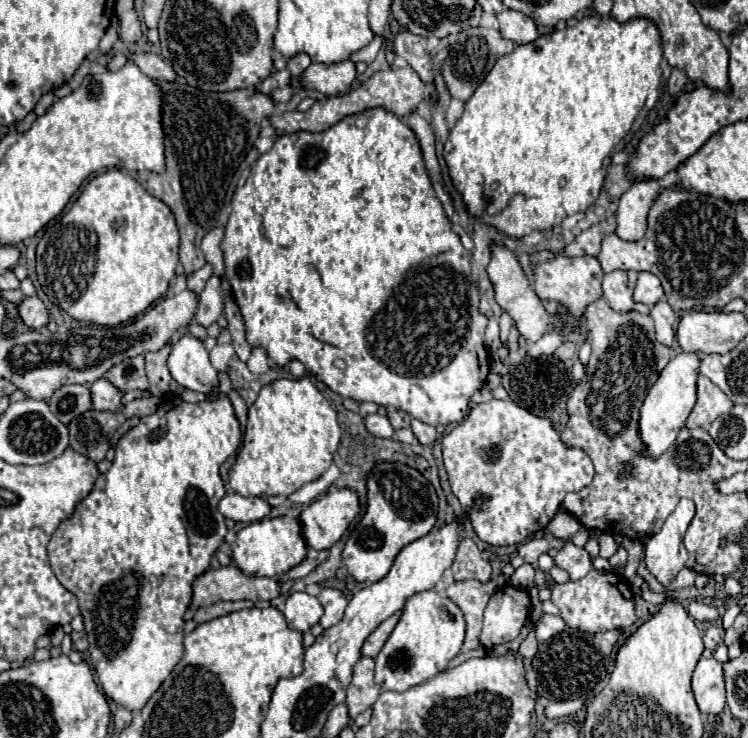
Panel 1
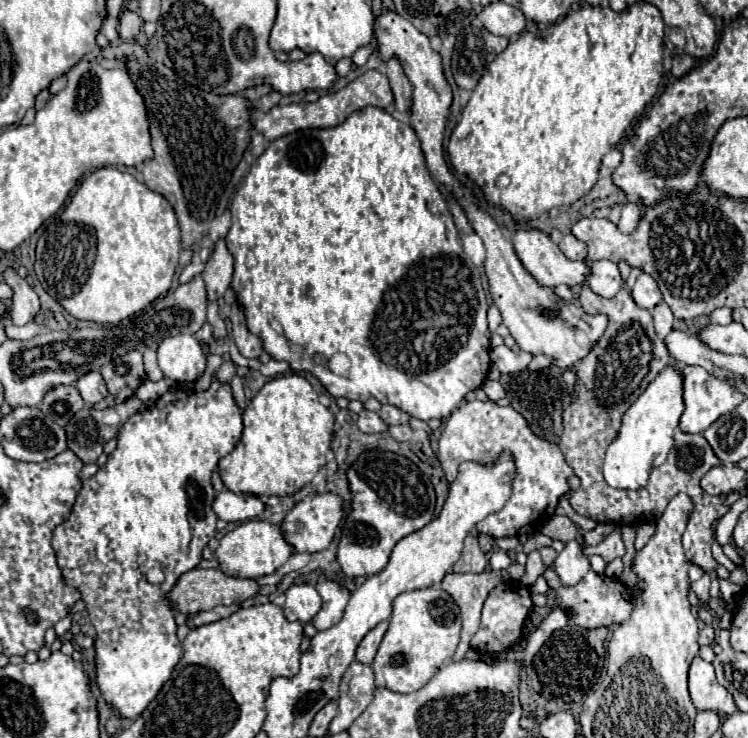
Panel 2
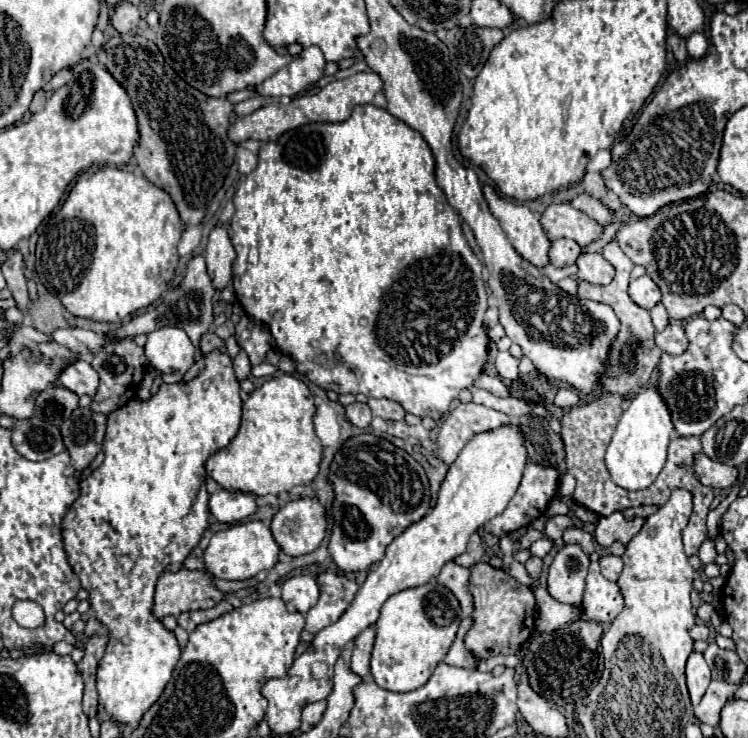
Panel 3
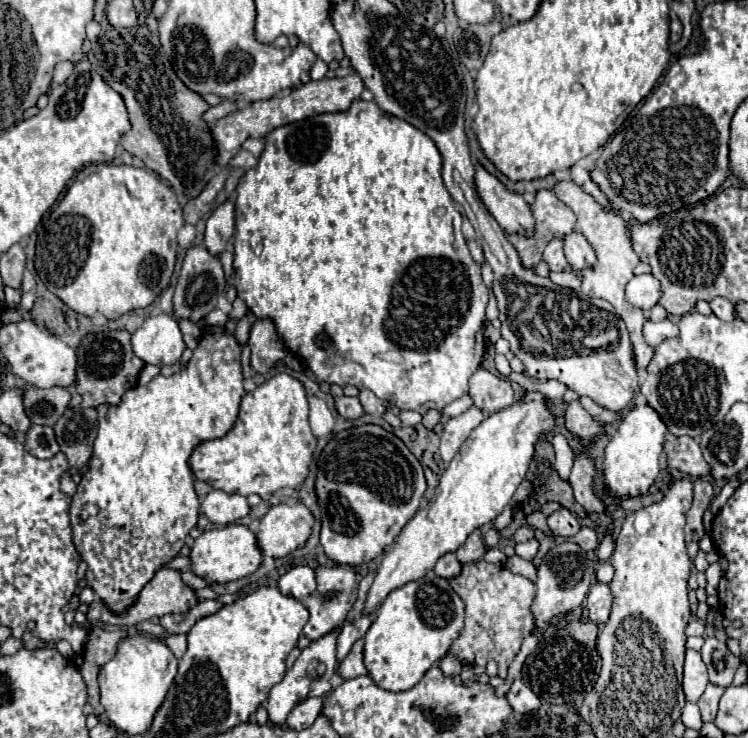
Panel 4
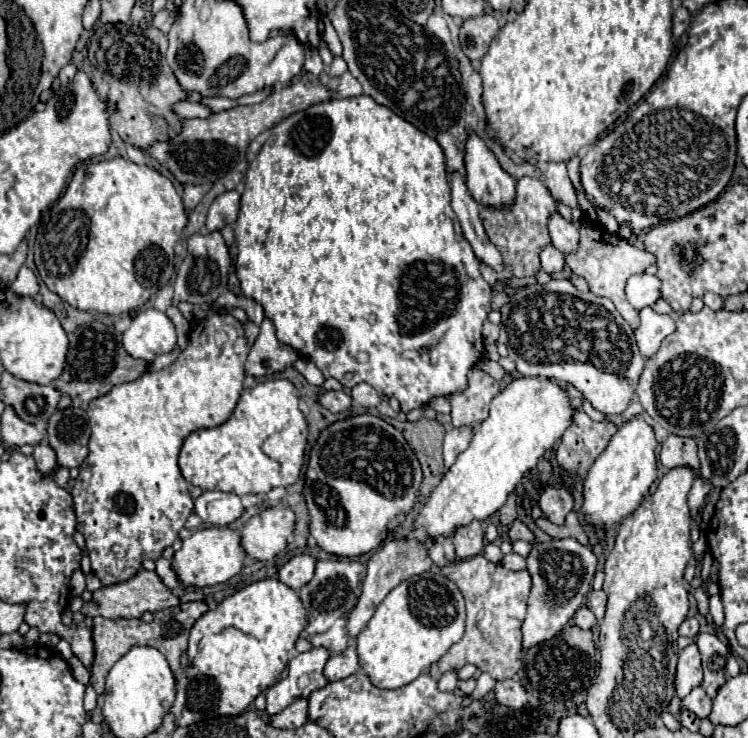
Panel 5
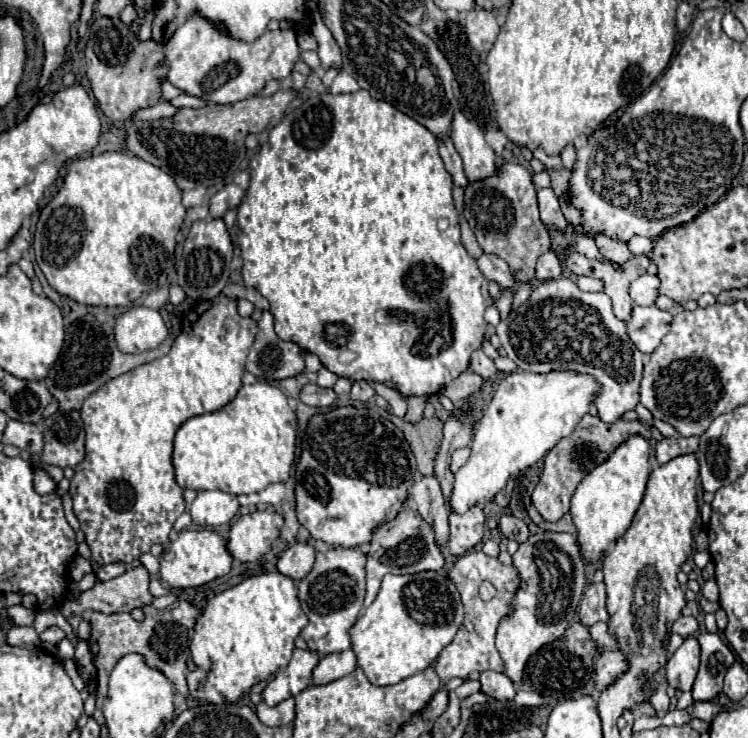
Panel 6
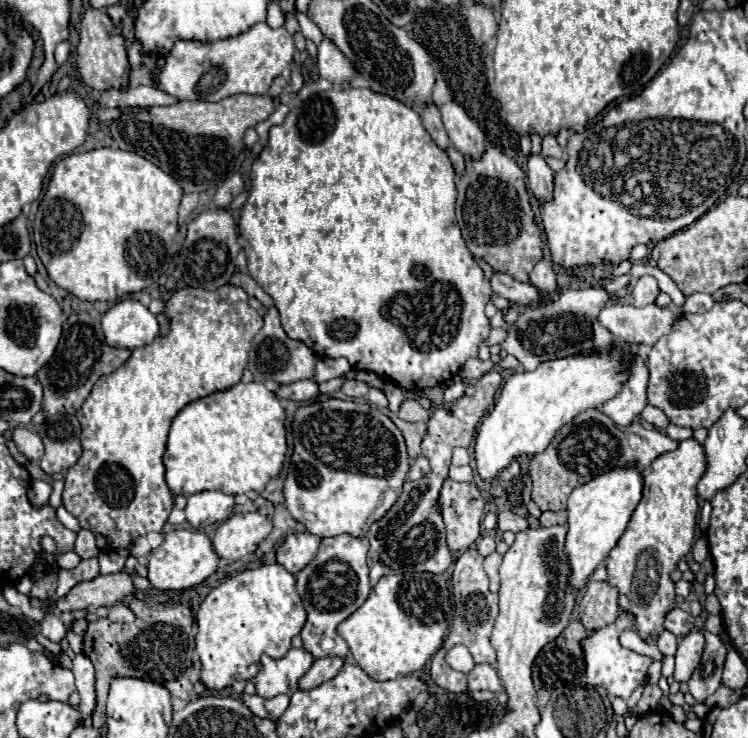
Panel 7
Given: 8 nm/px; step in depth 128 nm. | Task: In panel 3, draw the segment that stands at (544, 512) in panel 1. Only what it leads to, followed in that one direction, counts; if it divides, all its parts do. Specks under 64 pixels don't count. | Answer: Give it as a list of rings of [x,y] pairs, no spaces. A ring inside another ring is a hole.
[[[458,404],[448,418],[442,422],[442,428],[438,432],[438,454],[444,464],[452,464],[458,456],[458,452],[464,448],[464,444],[476,434],[490,428],[498,428],[502,424],[508,424],[510,418],[502,412],[496,412],[492,408],[480,406],[480,404]],[[528,462],[514,498],[510,500],[502,516],[496,516],[488,524],[484,524],[484,530],[492,532],[494,536],[502,536],[518,530],[520,526],[528,526],[546,510],[550,498],[556,494],[556,488],[558,472],[554,468]]]

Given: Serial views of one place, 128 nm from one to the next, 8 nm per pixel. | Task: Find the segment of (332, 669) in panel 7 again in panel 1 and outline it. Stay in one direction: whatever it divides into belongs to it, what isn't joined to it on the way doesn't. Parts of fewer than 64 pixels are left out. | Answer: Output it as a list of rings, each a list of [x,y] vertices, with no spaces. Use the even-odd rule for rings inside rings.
[[[396,612],[396,614],[390,616],[388,620],[384,620],[384,622],[382,622],[382,624],[380,624],[380,626],[366,638],[366,642],[364,642],[364,646],[362,646],[362,656],[374,658],[374,656],[382,650],[382,646],[384,646],[384,642],[388,640],[390,632],[394,630],[398,618],[400,618],[400,612]]]

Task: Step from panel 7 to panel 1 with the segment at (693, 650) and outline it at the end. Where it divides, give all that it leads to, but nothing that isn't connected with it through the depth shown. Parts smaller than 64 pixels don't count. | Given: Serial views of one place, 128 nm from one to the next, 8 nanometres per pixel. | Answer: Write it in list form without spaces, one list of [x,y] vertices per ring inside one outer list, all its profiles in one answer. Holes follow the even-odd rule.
[[[700,658],[692,674],[692,692],[702,714],[722,714],[726,706],[722,664],[714,658]]]

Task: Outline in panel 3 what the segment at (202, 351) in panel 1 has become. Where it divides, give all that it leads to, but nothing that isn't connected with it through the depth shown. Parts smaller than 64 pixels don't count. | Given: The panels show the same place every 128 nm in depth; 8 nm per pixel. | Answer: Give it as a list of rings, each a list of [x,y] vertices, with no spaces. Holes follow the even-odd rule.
[[[158,328],[146,336],[144,354],[156,370],[162,374],[182,372],[186,374],[194,364],[194,344],[188,340],[182,328]]]

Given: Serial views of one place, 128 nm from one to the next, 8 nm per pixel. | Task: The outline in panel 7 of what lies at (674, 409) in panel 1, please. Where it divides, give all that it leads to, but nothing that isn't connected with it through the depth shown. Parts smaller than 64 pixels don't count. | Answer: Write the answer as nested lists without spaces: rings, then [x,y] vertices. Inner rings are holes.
[[[616,468],[610,470],[578,488],[572,490],[568,498],[568,534],[566,534],[566,556],[572,588],[582,590],[596,570],[604,562],[608,552],[616,546],[618,538],[624,534],[626,524],[642,498],[642,474],[638,468]]]

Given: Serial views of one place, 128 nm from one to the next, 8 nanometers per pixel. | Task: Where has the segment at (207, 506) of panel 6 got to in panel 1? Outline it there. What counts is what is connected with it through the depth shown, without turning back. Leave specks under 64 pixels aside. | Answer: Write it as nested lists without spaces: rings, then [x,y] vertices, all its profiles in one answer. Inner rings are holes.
[[[226,494],[220,500],[218,510],[224,518],[250,524],[266,518],[270,512],[270,504],[264,498],[244,498],[240,494]]]

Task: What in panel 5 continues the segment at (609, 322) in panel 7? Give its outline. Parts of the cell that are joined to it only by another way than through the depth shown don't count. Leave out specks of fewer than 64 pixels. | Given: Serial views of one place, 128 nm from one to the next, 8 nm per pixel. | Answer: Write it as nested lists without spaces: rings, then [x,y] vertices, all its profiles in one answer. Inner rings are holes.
[[[652,308],[640,310],[640,326],[634,330],[638,348],[644,356],[652,356],[658,352],[662,340],[676,330],[672,316],[658,314]]]

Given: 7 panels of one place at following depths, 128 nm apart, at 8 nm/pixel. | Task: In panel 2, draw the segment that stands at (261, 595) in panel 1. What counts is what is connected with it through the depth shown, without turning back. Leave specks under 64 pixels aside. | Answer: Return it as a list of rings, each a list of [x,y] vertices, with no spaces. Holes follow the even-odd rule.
[[[194,568],[194,570],[188,570],[186,574],[182,574],[176,580],[176,584],[172,586],[172,590],[168,592],[166,598],[168,598],[174,612],[178,610],[182,614],[196,614],[196,612],[202,612],[202,610],[212,610],[214,606],[220,606],[220,604],[224,604],[224,606],[240,604],[240,602],[252,598],[256,592],[258,592],[256,580],[232,578],[232,576],[222,574],[216,568],[208,568],[208,570]]]

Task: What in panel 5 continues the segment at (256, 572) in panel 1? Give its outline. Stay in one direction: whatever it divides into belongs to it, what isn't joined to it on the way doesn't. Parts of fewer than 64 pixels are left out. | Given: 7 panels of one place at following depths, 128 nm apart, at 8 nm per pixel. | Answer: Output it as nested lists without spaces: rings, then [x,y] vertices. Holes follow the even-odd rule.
[[[204,528],[192,532],[190,538],[182,540],[180,550],[174,552],[172,558],[172,570],[176,572],[178,580],[184,586],[192,588],[204,588],[212,584],[220,584],[230,580],[242,570],[244,562],[244,550],[240,546],[240,534],[230,530],[230,528]]]

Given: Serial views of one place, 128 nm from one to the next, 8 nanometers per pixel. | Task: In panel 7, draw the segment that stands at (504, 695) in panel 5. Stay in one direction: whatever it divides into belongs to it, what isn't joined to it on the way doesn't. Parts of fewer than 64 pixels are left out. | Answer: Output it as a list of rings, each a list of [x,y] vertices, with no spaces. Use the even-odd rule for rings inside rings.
[[[476,664],[466,676],[468,676],[468,692],[478,692],[478,690],[502,692],[504,690],[498,672],[490,664]]]

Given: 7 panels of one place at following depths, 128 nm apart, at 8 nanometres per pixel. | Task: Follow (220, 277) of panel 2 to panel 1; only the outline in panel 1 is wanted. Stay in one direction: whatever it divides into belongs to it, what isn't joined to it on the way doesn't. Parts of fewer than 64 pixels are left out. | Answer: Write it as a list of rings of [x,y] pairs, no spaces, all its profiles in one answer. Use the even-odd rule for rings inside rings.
[[[212,274],[206,282],[206,288],[202,290],[198,298],[198,312],[196,312],[196,322],[208,328],[212,322],[218,320],[218,316],[224,310],[224,298],[220,290],[220,276]]]

